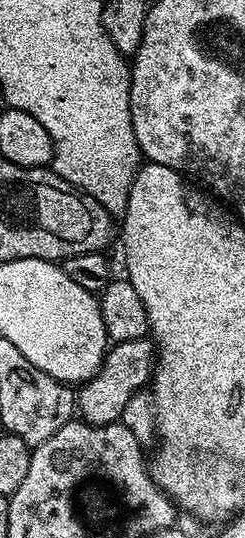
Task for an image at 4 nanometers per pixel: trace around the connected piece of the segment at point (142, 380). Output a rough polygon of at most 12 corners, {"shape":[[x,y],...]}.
{"shape":[[150,339],[111,344],[77,392],[89,424],[117,424],[157,363]]}

